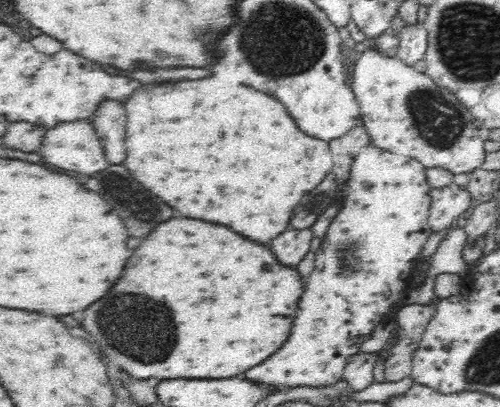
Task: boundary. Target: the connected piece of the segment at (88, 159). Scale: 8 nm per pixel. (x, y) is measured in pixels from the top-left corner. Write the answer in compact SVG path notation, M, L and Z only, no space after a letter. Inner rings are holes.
M93 117L56 123L47 130L40 147L39 152L43 154L43 159L47 159L51 165L57 165L57 167L93 173L93 171L107 169L111 165L103 146L103 138L95 130Z

